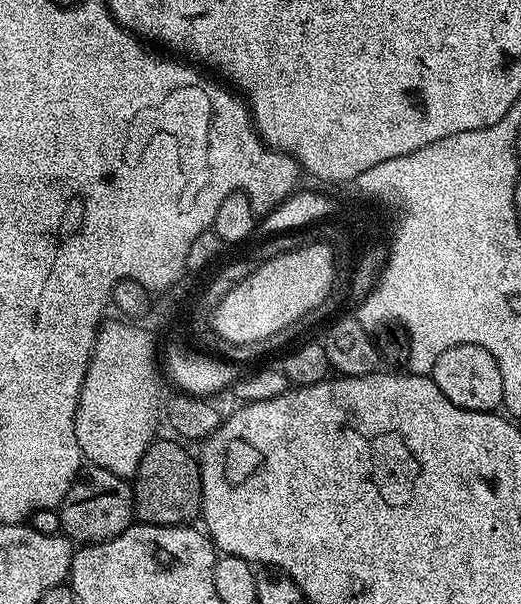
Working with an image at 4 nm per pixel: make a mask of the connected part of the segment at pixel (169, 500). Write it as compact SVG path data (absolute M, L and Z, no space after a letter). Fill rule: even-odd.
M157 438L149 445L132 478L135 518L145 525L184 525L195 522L202 507L201 466L177 440Z

